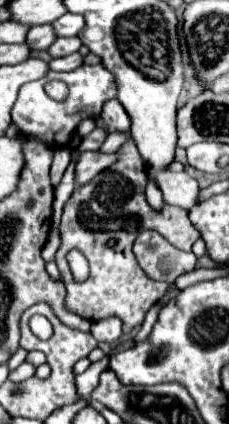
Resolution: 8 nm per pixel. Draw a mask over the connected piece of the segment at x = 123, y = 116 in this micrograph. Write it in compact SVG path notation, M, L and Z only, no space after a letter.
M116 98L110 100L108 104L104 104L100 120L108 128L108 132L128 132L130 130L130 118L128 118L124 106Z

